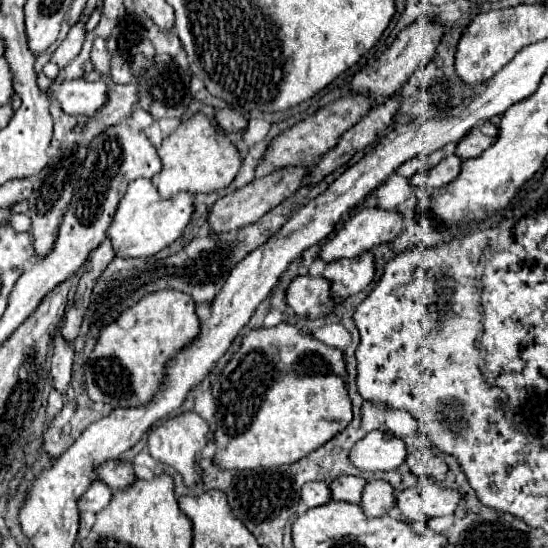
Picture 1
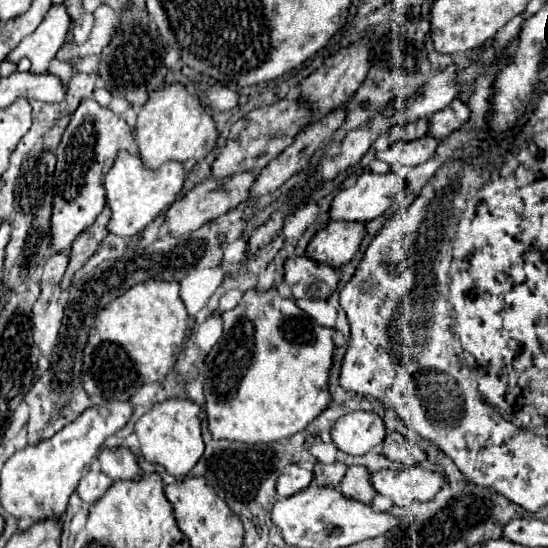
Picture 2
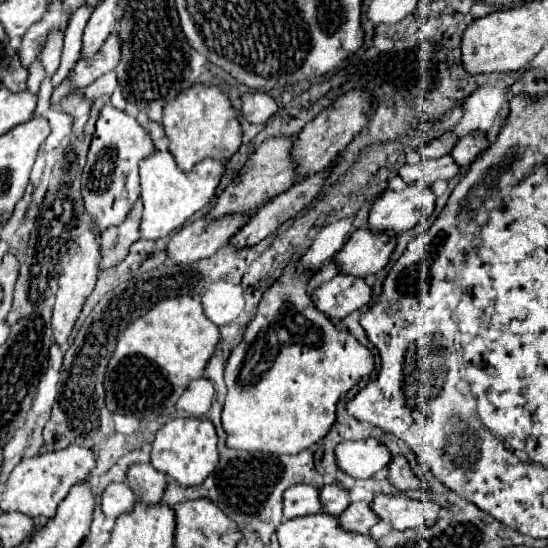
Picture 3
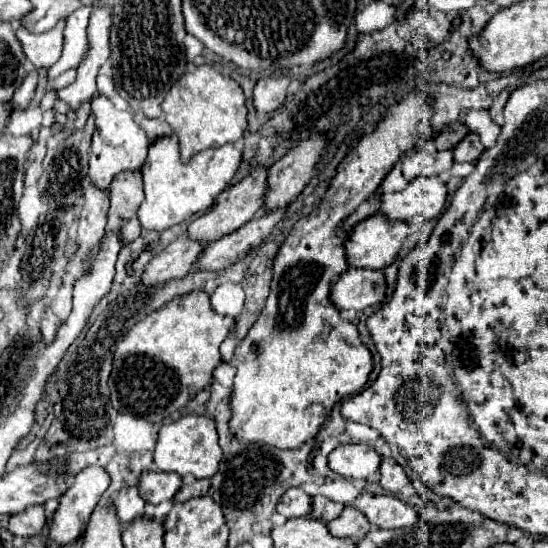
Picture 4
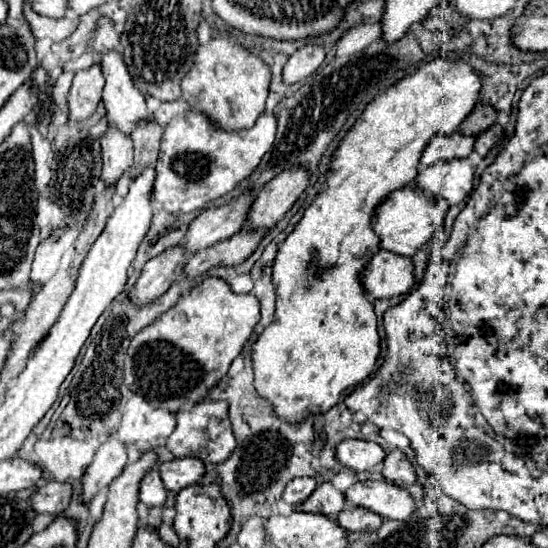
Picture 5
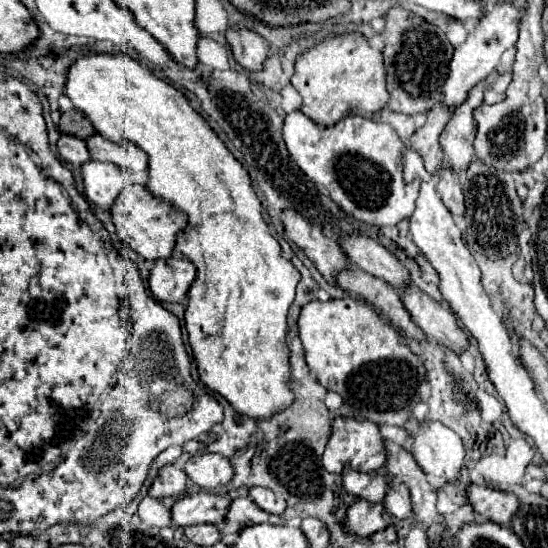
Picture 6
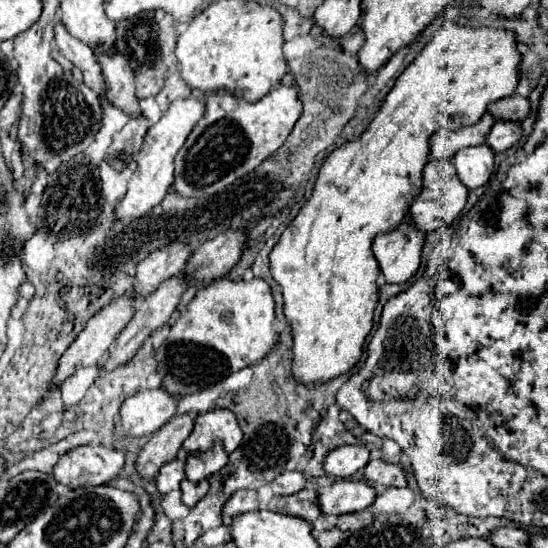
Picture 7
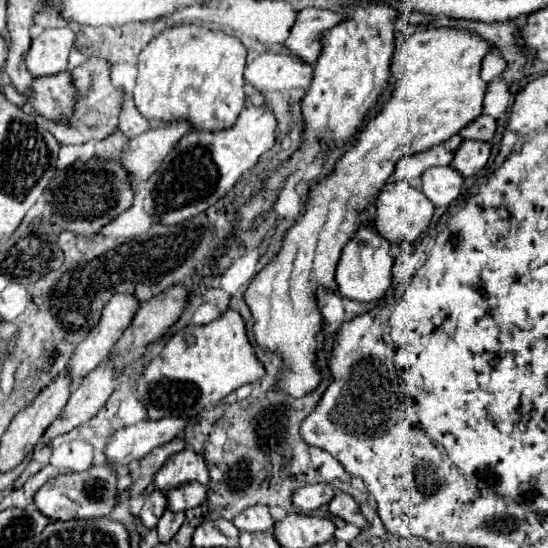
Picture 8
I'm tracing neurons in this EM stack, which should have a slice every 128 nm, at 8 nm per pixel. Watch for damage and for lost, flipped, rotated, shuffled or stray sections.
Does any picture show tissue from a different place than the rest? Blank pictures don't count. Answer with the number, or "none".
none

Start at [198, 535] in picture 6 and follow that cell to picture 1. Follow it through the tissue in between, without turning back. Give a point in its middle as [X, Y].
[378, 499]

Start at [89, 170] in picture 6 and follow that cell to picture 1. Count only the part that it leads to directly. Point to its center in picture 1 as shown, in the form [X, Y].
[368, 227]

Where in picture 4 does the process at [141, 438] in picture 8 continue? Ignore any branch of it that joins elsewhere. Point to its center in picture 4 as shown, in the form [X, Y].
[76, 508]

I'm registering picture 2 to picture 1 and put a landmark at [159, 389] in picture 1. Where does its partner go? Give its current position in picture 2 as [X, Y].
[143, 374]

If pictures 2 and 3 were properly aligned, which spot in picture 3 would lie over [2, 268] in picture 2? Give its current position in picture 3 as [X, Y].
[21, 278]

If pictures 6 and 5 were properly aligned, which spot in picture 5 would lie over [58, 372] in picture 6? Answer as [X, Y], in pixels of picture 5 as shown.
[504, 363]

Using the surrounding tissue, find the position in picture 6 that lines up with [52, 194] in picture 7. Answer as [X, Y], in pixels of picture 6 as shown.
[516, 218]

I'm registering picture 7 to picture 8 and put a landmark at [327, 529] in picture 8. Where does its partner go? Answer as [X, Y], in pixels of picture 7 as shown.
[353, 497]

